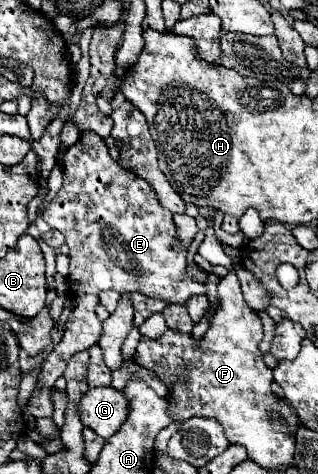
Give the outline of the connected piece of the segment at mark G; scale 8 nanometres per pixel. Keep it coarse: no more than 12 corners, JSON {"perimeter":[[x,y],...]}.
{"perimeter":[[89,388],[79,400],[81,424],[111,438],[127,416],[127,398]]}

